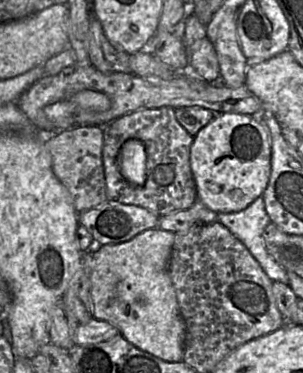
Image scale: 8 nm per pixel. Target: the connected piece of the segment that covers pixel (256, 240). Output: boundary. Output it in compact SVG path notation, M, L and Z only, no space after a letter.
M259 196L239 212L218 213L216 221L228 228L246 246L272 281L287 284L286 269L272 258L265 247L263 231L271 220L266 212L263 196Z

